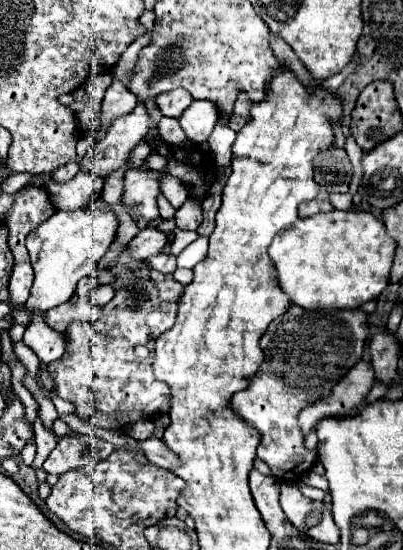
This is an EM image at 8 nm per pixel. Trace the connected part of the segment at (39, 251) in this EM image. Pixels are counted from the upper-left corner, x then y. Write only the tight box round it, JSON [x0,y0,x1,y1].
[25,202,117,312]

